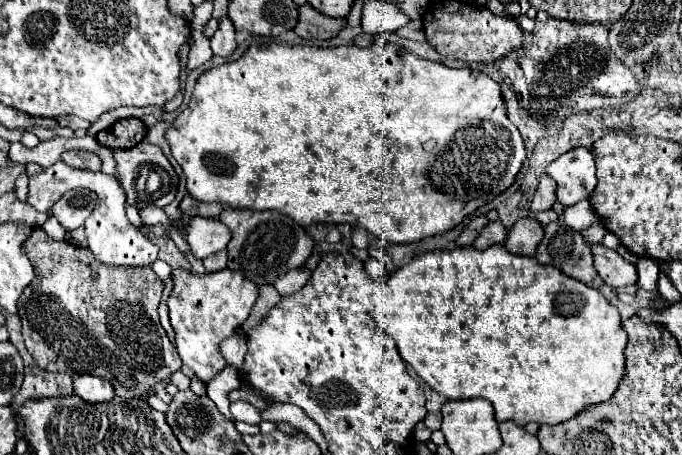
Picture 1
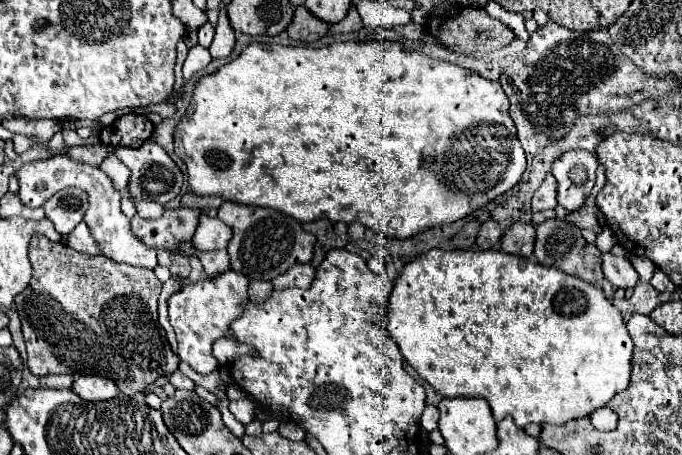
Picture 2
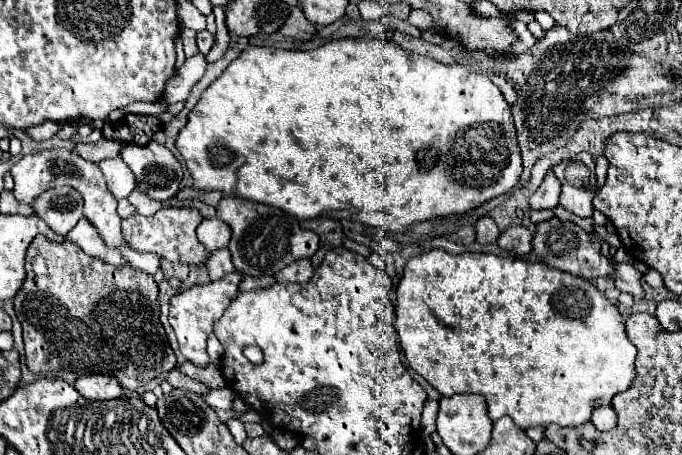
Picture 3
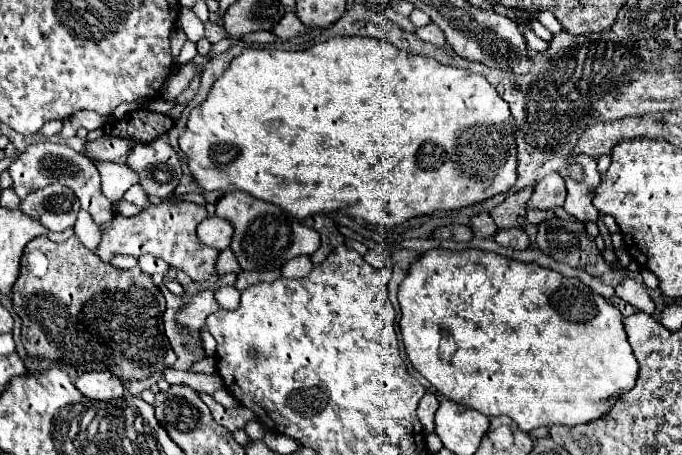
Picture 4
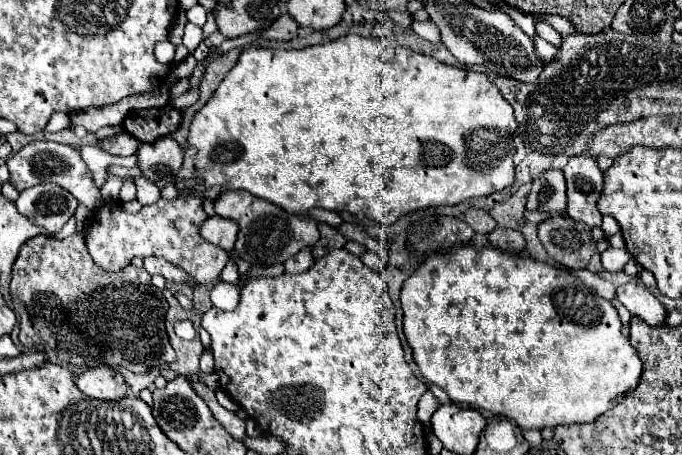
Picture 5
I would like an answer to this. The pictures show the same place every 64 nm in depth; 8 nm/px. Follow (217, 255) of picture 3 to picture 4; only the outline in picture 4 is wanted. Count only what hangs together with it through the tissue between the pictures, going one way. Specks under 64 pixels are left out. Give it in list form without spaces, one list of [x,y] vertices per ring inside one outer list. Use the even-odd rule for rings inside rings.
[[[230,248],[222,250],[220,258],[216,260],[216,276],[222,276],[226,272],[234,272],[234,274],[240,272],[240,266],[238,266],[238,262],[236,262],[236,258],[234,258]]]

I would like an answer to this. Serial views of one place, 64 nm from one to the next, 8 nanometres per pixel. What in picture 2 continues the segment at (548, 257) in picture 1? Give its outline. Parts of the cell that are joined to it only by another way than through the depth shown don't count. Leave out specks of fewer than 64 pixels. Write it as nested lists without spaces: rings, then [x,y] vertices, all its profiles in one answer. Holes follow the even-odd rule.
[[[554,218],[554,220],[546,220],[542,224],[538,224],[536,228],[536,246],[534,246],[534,258],[540,264],[546,266],[554,266],[570,276],[576,276],[584,282],[590,284],[598,284],[604,276],[600,270],[600,250],[594,244],[588,244],[582,234],[580,228],[570,226],[566,220]]]

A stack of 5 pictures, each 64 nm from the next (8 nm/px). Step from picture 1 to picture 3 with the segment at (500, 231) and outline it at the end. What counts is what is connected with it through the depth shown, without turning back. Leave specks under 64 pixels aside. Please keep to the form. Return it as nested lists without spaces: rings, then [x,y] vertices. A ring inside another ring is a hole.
[[[482,216],[476,222],[476,242],[482,246],[488,246],[492,242],[496,242],[500,236],[500,230],[496,226],[496,222],[490,216]]]

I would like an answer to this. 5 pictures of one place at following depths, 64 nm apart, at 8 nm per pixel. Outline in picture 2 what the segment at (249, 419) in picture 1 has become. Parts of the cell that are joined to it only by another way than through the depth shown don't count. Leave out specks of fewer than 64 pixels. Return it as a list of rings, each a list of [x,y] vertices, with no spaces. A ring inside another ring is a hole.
[[[242,398],[242,400],[232,400],[230,402],[230,412],[236,416],[238,422],[242,424],[248,424],[254,420],[254,406],[248,398]]]

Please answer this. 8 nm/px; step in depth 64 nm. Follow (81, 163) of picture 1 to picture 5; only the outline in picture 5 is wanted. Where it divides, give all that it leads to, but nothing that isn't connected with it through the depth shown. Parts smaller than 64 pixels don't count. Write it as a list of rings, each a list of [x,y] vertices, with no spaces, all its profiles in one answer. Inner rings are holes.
[[[122,132],[122,134],[112,136],[112,138],[108,138],[108,140],[100,140],[98,146],[104,148],[104,150],[108,150],[108,152],[114,154],[114,156],[132,156],[132,154],[136,154],[140,142],[138,142],[136,138],[132,138],[130,134]]]

